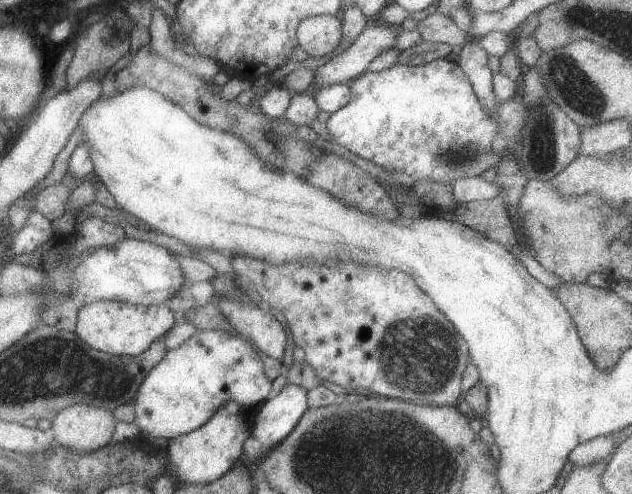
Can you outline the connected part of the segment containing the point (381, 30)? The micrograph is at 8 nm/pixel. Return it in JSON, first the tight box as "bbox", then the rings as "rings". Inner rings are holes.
{"bbox":[314,21,399,95],"rings":[[[373,21],[366,24],[364,31],[352,41],[349,47],[332,56],[316,71],[314,95],[317,91],[333,84],[347,84],[366,71],[368,63],[381,52],[393,48],[399,28]]]}

